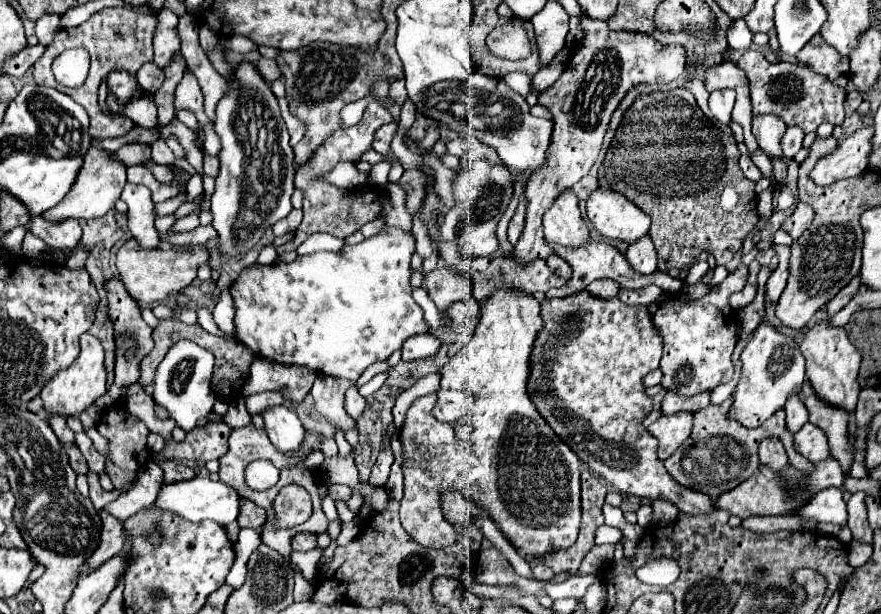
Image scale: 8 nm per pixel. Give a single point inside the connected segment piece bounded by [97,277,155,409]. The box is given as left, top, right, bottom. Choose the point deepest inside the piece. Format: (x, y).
(133, 340)

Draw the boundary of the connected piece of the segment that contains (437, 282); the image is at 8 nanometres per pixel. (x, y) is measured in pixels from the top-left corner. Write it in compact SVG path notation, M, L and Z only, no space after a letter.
M439 265L435 271L427 273L423 285L443 315L447 315L447 307L451 303L469 299L471 295L471 279L463 273L451 273L445 265Z

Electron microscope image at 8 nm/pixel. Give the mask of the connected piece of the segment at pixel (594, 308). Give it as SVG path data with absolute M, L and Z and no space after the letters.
M587 291L563 297L563 299L543 299L541 315L545 329L535 341L531 353L531 377L529 393L541 417L551 425L551 429L577 453L577 457L589 465L597 475L605 477L617 491L647 497L651 501L665 499L679 507L687 515L705 515L715 511L715 501L705 493L683 489L679 483L671 481L663 461L657 457L655 437L641 425L643 417L651 411L651 397L645 395L641 379L659 367L661 359L661 337L653 329L647 307L623 305L615 299L599 299Z

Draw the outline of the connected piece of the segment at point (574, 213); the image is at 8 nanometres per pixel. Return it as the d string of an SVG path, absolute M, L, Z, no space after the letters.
M567 189L567 193L563 193L563 197L559 197L551 209L547 209L543 215L543 231L547 241L567 247L577 247L589 241L587 223L581 219L579 199L575 193Z

